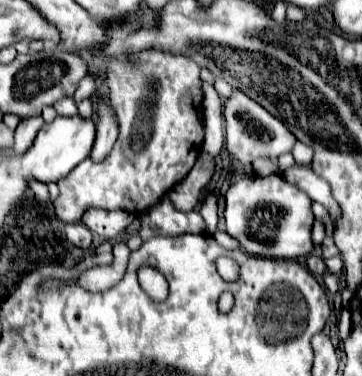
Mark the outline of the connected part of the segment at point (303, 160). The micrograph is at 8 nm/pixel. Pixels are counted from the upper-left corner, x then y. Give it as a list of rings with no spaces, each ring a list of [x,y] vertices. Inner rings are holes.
[[[298,142],[298,146],[294,146],[294,150],[292,150],[292,156],[298,166],[310,166],[312,158],[314,158],[314,150],[310,146]]]

